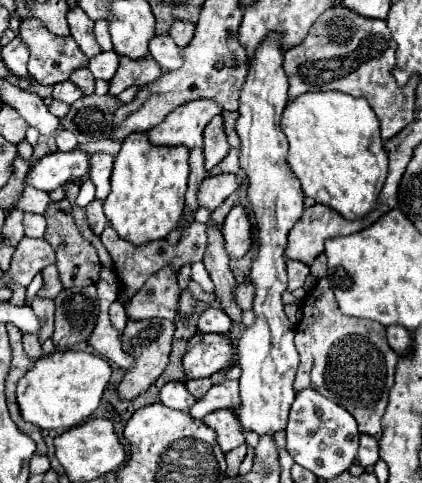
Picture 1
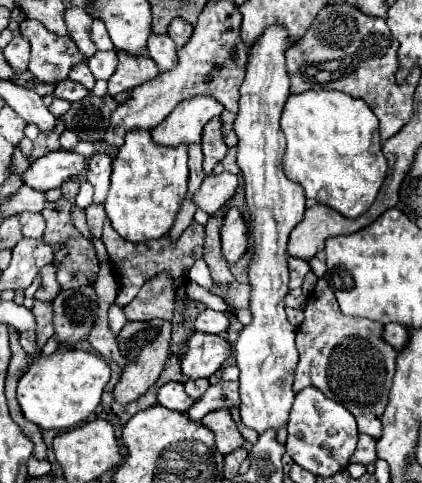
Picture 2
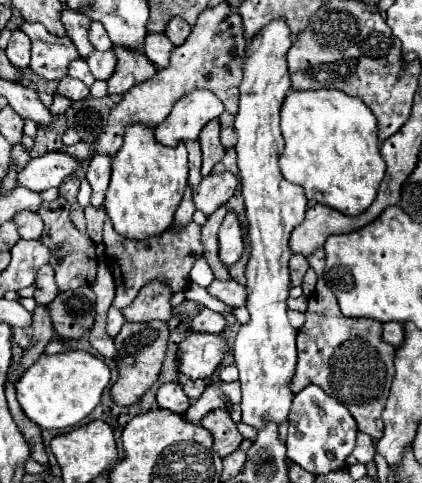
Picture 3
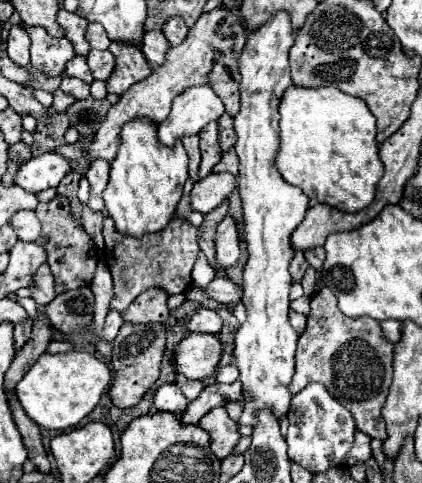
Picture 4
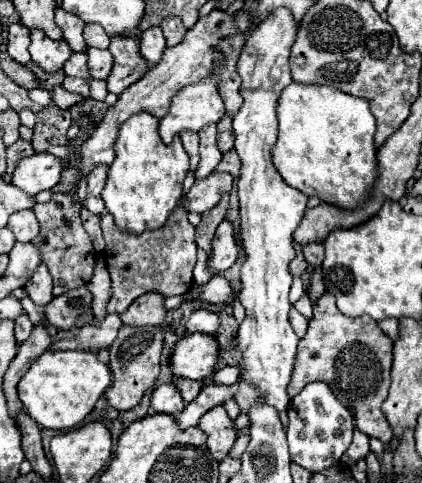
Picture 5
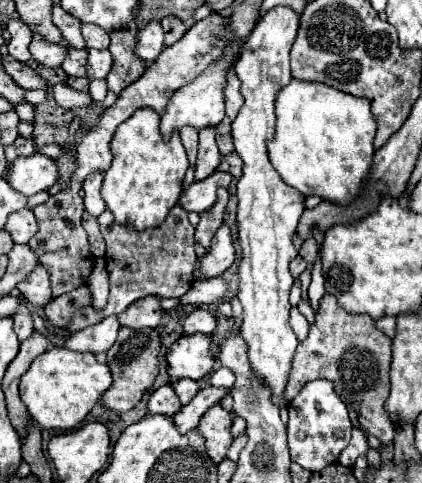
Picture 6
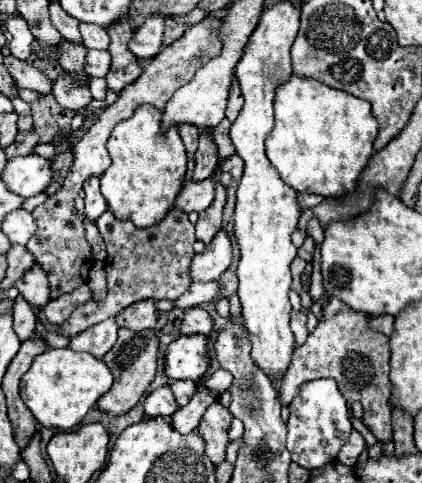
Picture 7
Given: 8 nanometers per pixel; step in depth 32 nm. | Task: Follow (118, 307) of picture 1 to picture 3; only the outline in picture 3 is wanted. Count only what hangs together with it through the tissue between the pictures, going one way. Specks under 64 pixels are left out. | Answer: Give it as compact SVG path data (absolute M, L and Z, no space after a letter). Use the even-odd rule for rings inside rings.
M112 306L112 308L108 310L108 334L110 334L110 336L116 336L116 334L120 332L120 328L122 328L124 322L126 322L126 320L124 320L122 312Z

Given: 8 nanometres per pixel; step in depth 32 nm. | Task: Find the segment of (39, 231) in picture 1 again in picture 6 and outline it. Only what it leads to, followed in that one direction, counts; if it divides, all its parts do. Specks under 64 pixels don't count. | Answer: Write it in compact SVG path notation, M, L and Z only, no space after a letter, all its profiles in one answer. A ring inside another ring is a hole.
M24 208L20 212L12 212L12 216L8 216L4 230L8 230L12 234L14 242L28 244L30 238L36 236L36 232L38 232L38 222L36 222L34 212L28 208Z

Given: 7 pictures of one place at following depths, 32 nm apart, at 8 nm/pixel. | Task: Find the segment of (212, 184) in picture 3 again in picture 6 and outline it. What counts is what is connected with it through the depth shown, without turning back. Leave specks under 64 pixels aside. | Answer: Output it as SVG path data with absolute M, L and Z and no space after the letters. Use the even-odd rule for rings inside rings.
M214 172L212 176L204 178L202 182L192 182L180 196L178 204L186 210L186 212L206 212L210 210L216 200L218 200L218 188L230 188L232 176L224 174L224 172Z

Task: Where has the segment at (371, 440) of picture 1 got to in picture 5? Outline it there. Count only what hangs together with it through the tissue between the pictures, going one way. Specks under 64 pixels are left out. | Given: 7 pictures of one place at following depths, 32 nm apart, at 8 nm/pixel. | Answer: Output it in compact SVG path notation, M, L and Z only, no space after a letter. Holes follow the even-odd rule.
M356 430L354 432L354 440L352 440L352 448L348 448L348 452L344 454L342 462L350 466L350 464L354 464L358 460L364 460L368 456L368 452L370 452L370 438L364 432Z

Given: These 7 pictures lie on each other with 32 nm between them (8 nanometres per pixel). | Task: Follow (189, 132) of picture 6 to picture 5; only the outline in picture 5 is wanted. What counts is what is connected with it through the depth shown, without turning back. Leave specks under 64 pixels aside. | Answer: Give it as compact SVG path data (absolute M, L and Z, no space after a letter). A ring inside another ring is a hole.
M186 132L186 134L182 136L182 144L184 144L184 150L186 150L188 156L190 156L190 172L194 174L196 168L198 168L198 160L200 160L200 156L198 156L198 134Z

